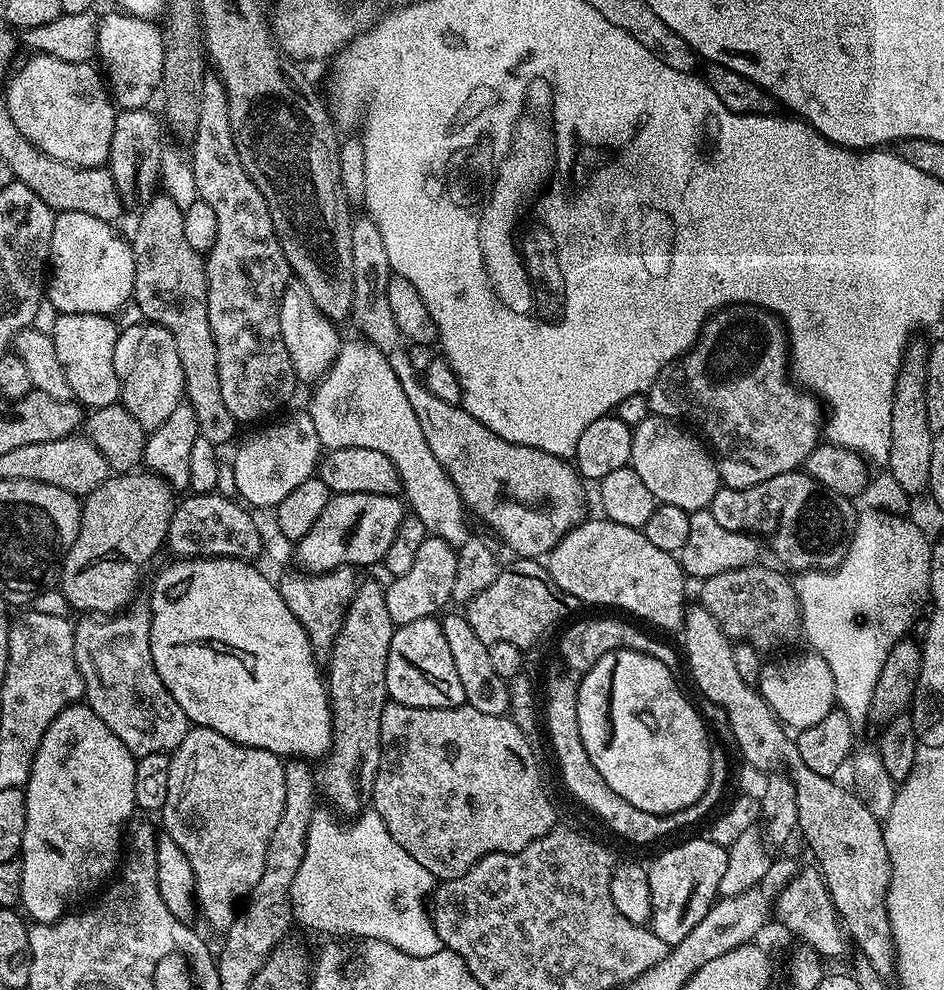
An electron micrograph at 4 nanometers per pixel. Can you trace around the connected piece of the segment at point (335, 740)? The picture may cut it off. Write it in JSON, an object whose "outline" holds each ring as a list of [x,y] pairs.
{"outline":[[[361,579],[357,583],[356,593],[344,611],[344,621],[336,640],[327,653],[329,656],[328,668],[326,664],[326,683],[328,703],[332,706],[332,749],[323,757],[324,773],[319,773],[318,780],[322,785],[323,799],[325,796],[329,800],[327,803],[340,814],[359,814],[369,807],[374,778],[378,774],[382,759],[382,710],[390,703],[386,686],[386,658],[390,654],[390,638],[394,631],[390,610],[386,610],[384,589],[385,585],[376,580]]]}

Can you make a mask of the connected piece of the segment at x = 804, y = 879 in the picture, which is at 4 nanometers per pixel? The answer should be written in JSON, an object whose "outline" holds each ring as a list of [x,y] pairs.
{"outline":[[[801,867],[792,883],[780,893],[774,905],[774,916],[788,932],[793,932],[812,951],[825,958],[840,956],[850,948],[850,940],[842,927],[842,921],[836,912],[836,906],[830,896],[830,890],[822,878],[819,867]]]}

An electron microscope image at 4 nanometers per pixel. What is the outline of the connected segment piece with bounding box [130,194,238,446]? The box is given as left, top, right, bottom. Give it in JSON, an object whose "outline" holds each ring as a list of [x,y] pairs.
{"outline":[[[165,194],[153,196],[149,204],[139,209],[138,216],[136,233],[130,236],[134,254],[134,304],[140,307],[145,321],[170,330],[170,338],[174,338],[178,359],[182,362],[186,402],[194,406],[200,436],[206,438],[206,442],[223,446],[235,438],[238,422],[234,414],[226,410],[218,382],[218,354],[214,334],[210,334],[205,257],[186,239],[182,226],[184,210],[173,198]]]}

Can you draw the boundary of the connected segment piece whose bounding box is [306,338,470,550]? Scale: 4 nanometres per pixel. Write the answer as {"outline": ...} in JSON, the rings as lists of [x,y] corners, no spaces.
{"outline":[[[355,339],[341,343],[330,370],[311,389],[312,401],[306,404],[306,410],[314,422],[314,430],[318,430],[320,443],[328,450],[366,446],[366,450],[386,454],[398,470],[402,496],[411,515],[420,519],[427,535],[442,538],[442,542],[458,550],[470,535],[462,498],[430,451],[426,434],[422,434],[422,425],[414,415],[414,406],[406,398],[398,374],[386,362],[386,354],[369,340]]]}

